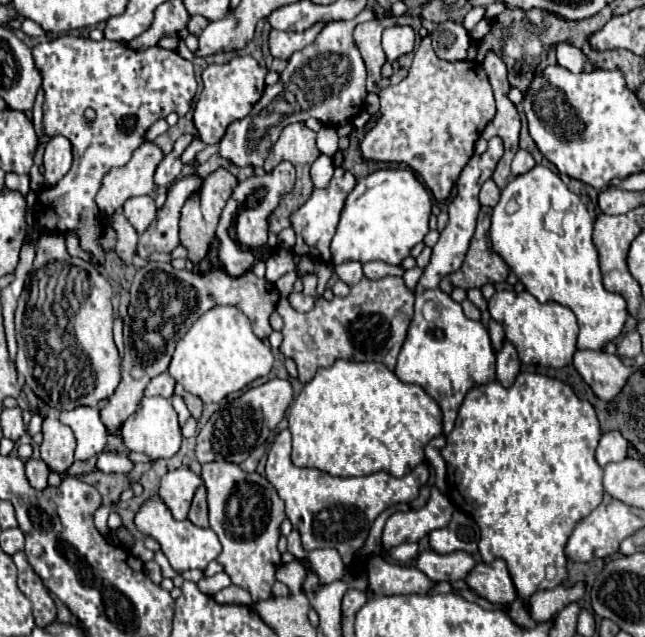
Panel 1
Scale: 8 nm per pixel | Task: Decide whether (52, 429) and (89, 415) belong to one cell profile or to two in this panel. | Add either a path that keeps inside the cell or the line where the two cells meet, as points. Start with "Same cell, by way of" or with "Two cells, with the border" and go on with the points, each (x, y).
Two cells, with the border (59, 419), (62, 424), (69, 426), (69, 429), (72, 429), (72, 432), (74, 433), (77, 442), (77, 446), (75, 449), (75, 461)

